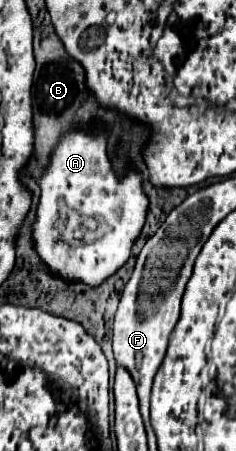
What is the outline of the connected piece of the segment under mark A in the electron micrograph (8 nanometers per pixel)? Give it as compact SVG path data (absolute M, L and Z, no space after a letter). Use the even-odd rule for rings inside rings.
M70 132L64 134L58 142L54 154L50 156L50 164L40 180L40 204L38 204L38 220L32 226L34 230L34 242L40 258L46 262L52 274L64 278L64 280L76 280L84 282L88 286L102 284L108 276L114 274L130 256L130 246L140 234L148 210L148 198L142 192L142 178L136 172L128 172L124 176L116 176L112 170L110 156L106 152L106 136L94 134L86 136L82 132ZM70 214L80 216L78 230L74 232L76 240L82 240L86 232L92 234L90 242L64 242L64 222Z

